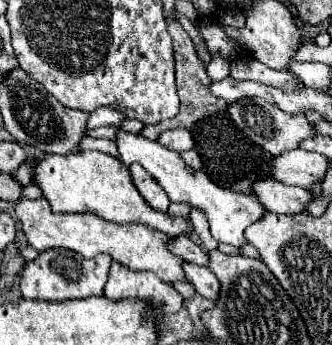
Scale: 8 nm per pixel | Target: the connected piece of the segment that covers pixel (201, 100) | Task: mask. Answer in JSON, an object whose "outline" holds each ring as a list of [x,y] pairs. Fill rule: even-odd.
{"outline":[[[172,19],[172,21],[168,23],[168,31],[170,31],[170,35],[172,35],[172,39],[174,39],[176,87],[178,87],[178,95],[182,95],[182,103],[180,103],[180,113],[178,113],[174,119],[162,121],[162,123],[158,123],[158,125],[146,125],[146,127],[140,131],[140,135],[146,137],[146,139],[150,139],[150,141],[156,141],[158,135],[160,135],[162,131],[166,131],[166,129],[192,127],[196,121],[200,121],[200,119],[204,119],[204,117],[208,117],[208,115],[214,115],[214,113],[218,113],[218,111],[224,111],[224,109],[230,105],[230,103],[226,103],[224,99],[218,99],[216,95],[210,93],[210,83],[212,83],[212,79],[208,77],[206,65],[200,61],[200,57],[198,57],[198,53],[196,53],[196,47],[194,47],[190,35],[182,29],[182,25],[180,25],[176,19]]]}

